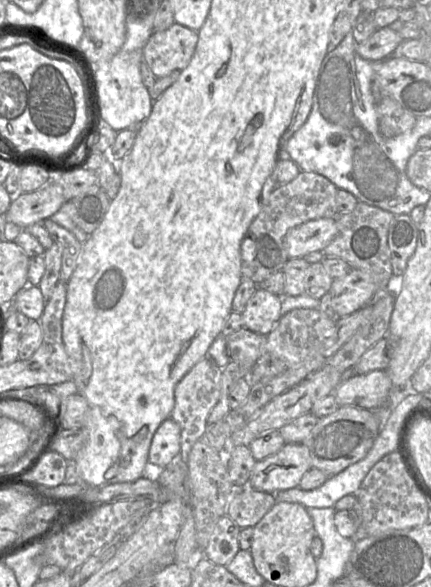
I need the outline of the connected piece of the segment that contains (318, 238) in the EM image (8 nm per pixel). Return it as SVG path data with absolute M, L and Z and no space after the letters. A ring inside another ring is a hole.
M336 217L309 220L288 230L284 248L289 259L305 257L312 252L322 251L337 233Z

